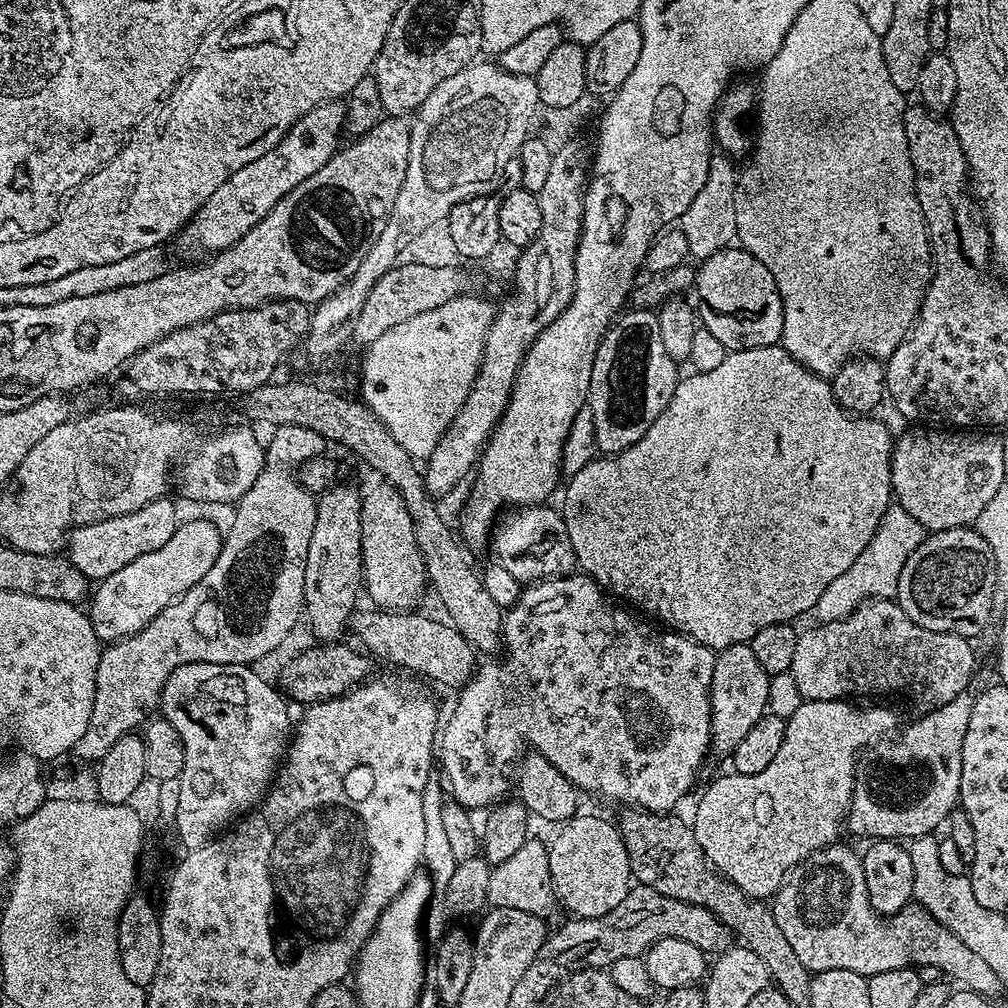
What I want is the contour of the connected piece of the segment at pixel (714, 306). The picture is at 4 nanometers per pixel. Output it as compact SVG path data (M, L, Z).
M729 246L718 249L716 253L701 259L694 272L694 293L700 299L700 308L698 304L698 320L718 342L729 352L741 352L742 350L754 350L762 346L771 344L780 344L780 334L782 332L782 298L776 289L774 274L758 262L750 253L744 251L739 246Z

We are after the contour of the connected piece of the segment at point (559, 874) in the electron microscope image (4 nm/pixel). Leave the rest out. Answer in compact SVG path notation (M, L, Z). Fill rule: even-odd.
M575 815L563 825L548 848L553 885L564 888L577 917L601 916L626 896L633 883L631 862L619 827L600 816Z

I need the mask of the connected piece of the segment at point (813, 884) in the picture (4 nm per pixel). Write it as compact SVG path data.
M844 842L827 844L795 864L784 885L771 897L770 907L779 929L809 972L815 974L822 970L854 970L854 974L870 977L886 970L909 966L938 966L938 970L949 981L957 980L961 989L996 998L1002 991L998 974L994 974L994 969L980 955L974 954L974 950L970 950L962 938L958 938L946 925L934 919L925 908L913 902L892 916L882 916L873 910L860 857L859 851L847 848Z

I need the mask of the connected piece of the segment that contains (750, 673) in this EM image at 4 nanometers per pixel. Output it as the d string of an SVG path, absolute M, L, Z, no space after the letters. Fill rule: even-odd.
M751 643L726 646L716 652L714 674L710 682L708 697L712 707L711 747L724 754L731 753L742 738L746 738L750 726L766 714L768 706L768 681L770 677L758 658L754 658Z

